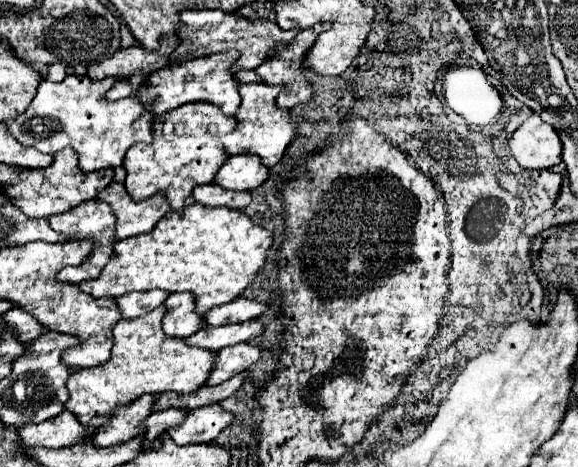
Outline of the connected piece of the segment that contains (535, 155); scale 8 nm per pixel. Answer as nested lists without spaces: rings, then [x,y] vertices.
[[[532,113],[508,139],[512,157],[524,169],[550,169],[560,163],[560,137],[552,125]]]

